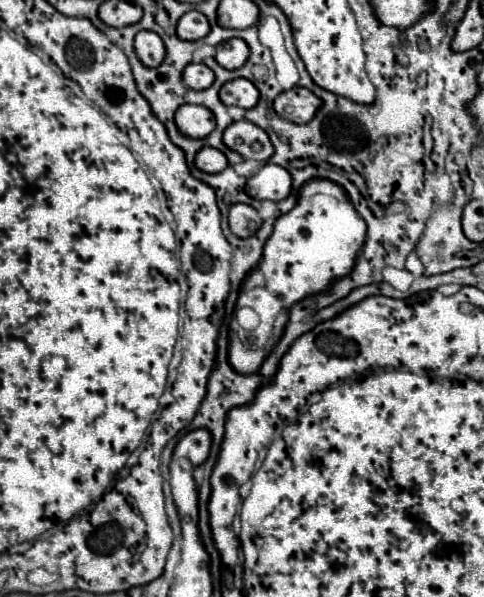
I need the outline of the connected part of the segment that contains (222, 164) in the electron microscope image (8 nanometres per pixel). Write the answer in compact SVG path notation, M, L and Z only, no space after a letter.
M203 147L195 157L195 167L205 173L221 173L227 167L227 157L213 147Z

